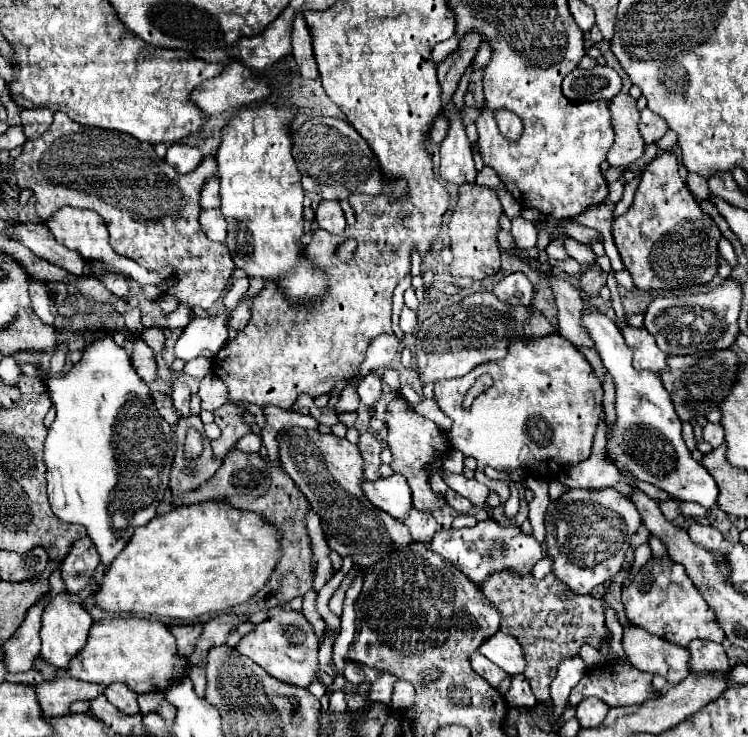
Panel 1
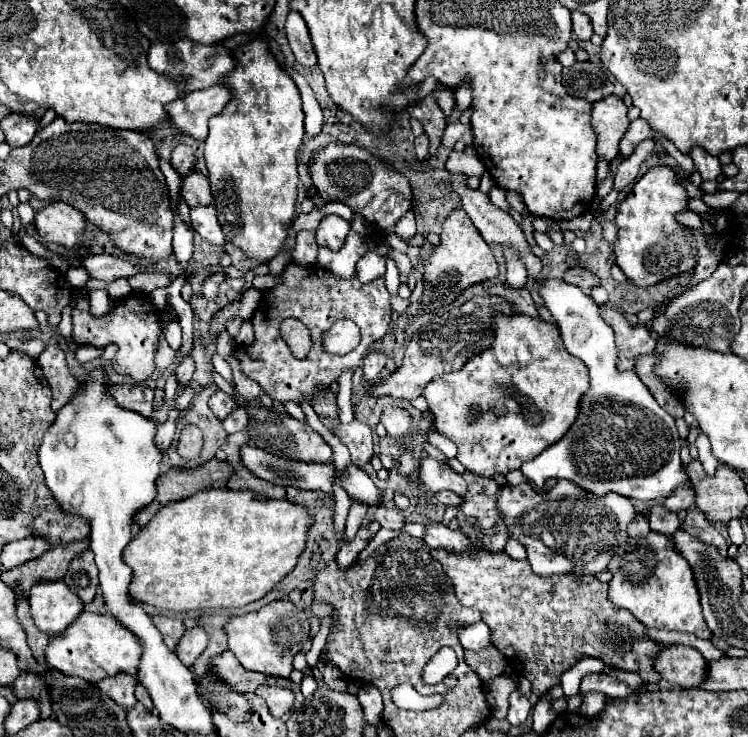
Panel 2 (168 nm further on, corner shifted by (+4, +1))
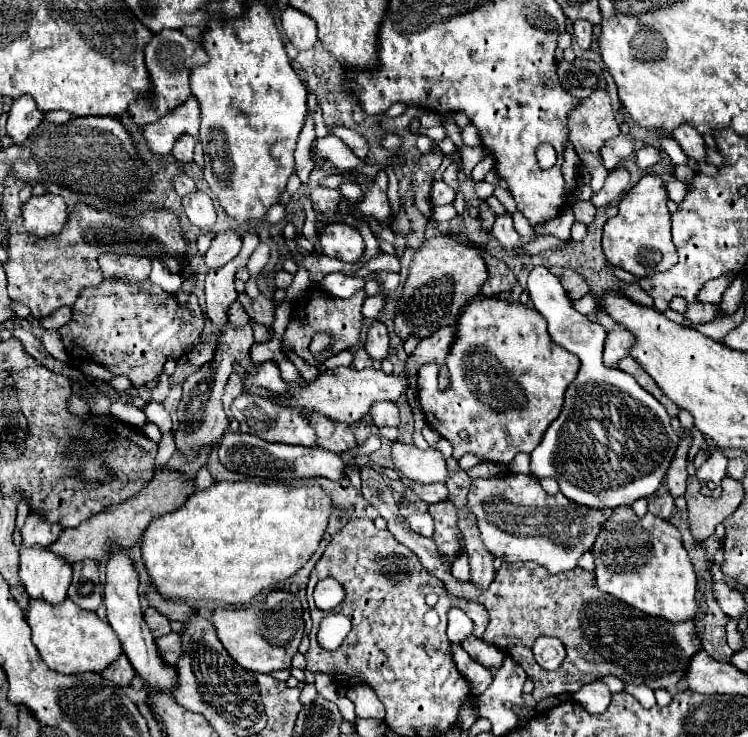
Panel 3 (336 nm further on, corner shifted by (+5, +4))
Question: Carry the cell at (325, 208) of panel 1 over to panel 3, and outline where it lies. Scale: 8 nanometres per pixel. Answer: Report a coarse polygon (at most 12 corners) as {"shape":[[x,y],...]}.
{"shape":[[344,223],[320,233],[324,255],[360,263],[366,249],[360,233]]}

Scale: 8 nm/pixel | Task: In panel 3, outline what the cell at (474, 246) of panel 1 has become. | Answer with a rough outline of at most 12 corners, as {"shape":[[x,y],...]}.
{"shape":[[426,239],[396,301],[402,341],[452,325],[478,295],[474,245]]}

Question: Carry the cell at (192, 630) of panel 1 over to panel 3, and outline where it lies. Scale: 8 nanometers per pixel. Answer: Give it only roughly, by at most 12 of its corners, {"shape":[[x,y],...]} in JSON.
{"shape":[[156,609],[144,611],[148,623],[156,639],[170,633],[170,621]]}

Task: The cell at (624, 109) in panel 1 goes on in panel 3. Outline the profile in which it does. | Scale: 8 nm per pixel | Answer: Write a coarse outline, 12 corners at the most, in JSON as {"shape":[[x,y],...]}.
{"shape":[[604,89],[568,113],[570,141],[600,191],[600,147],[620,133]]}

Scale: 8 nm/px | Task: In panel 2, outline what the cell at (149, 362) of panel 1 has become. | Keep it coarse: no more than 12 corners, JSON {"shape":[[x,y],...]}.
{"shape":[[145,292],[105,318],[87,296],[73,308],[77,344],[117,344],[113,366],[145,382],[155,370],[161,316]]}

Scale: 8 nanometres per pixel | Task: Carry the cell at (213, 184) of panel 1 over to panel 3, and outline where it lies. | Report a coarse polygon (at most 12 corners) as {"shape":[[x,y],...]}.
{"shape":[[184,173],[172,179],[180,197],[198,191],[194,181]]}

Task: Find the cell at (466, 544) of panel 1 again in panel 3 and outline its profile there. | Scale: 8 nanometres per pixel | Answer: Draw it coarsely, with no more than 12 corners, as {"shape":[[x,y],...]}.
{"shape":[[408,513],[412,531],[432,537],[434,519],[430,513]]}

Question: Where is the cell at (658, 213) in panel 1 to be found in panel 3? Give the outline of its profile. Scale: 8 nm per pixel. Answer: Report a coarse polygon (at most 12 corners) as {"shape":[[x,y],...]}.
{"shape":[[646,175],[602,233],[612,267],[638,279],[676,265],[668,193]]}

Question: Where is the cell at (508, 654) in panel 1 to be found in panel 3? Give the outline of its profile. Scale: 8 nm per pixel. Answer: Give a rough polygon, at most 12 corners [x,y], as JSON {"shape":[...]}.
{"shape":[[460,609],[448,613],[448,639],[462,643],[474,629]]}

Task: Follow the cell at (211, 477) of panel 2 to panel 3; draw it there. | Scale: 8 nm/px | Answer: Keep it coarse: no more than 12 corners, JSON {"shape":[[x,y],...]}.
{"shape":[[158,471],[140,493],[64,529],[50,549],[72,563],[106,559],[176,511],[194,481]]}

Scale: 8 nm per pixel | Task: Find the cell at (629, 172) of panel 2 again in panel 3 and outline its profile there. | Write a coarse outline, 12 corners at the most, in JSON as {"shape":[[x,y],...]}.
{"shape":[[620,165],[590,201],[606,207],[628,187],[629,172]]}

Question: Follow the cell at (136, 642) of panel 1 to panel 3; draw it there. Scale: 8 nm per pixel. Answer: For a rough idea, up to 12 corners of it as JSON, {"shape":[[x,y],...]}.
{"shape":[[66,599],[28,601],[42,661],[100,673],[122,653],[114,629]]}

